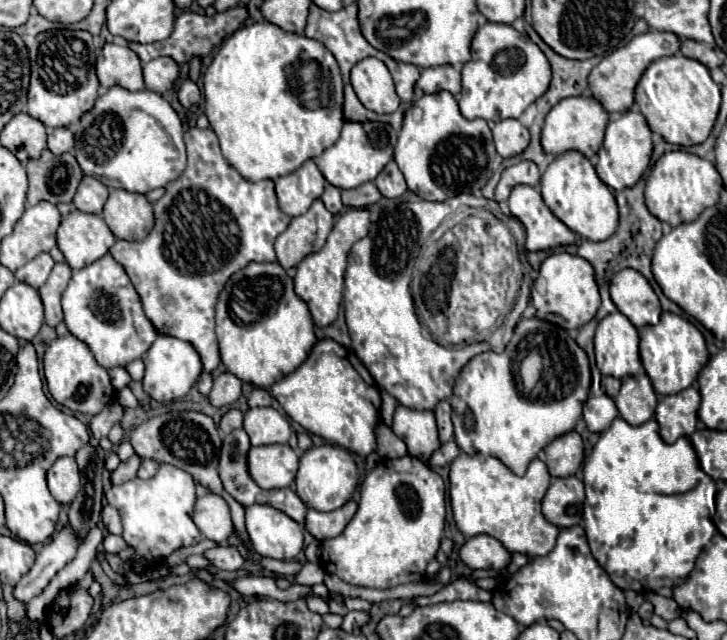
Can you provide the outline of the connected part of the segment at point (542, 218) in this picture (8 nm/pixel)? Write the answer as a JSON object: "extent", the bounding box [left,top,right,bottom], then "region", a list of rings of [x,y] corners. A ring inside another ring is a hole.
{"extent":[508,186,576,252],"region":[[[516,186],[508,206],[512,216],[518,216],[526,228],[526,248],[530,252],[568,246],[576,240],[576,234],[550,212],[540,192],[532,186]]]}

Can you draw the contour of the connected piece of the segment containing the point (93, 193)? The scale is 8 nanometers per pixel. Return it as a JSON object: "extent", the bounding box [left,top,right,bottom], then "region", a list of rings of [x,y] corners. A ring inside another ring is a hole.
{"extent":[74,176,108,214],"region":[[[84,176],[82,184],[78,186],[78,192],[74,196],[74,206],[80,212],[88,212],[88,214],[102,214],[104,202],[108,198],[108,188],[92,176]]]}

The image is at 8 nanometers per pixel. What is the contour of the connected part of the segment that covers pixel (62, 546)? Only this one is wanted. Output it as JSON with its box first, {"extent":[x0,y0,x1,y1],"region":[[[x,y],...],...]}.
{"extent":[14,528,78,604],"region":[[[62,528],[60,534],[38,552],[30,572],[26,572],[14,586],[14,598],[22,604],[30,604],[30,600],[36,598],[48,586],[54,574],[76,556],[76,548],[78,542],[72,532],[68,528]]]}

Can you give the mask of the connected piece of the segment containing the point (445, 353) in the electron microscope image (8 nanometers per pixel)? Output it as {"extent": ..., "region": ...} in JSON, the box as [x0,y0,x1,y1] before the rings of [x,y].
{"extent":[344,194,522,410],"region":[[[472,194],[448,198],[446,202],[398,202],[382,198],[378,204],[370,206],[372,220],[368,236],[358,240],[348,256],[344,304],[352,348],[374,380],[380,380],[402,406],[414,410],[432,410],[440,400],[450,398],[452,386],[464,364],[488,348],[488,344],[444,348],[438,342],[424,338],[410,294],[414,260],[418,258],[420,246],[440,226],[440,222],[462,204],[488,208],[494,216],[504,218],[512,232],[522,232],[522,224],[512,216],[504,216],[498,202],[474,198]]]}

